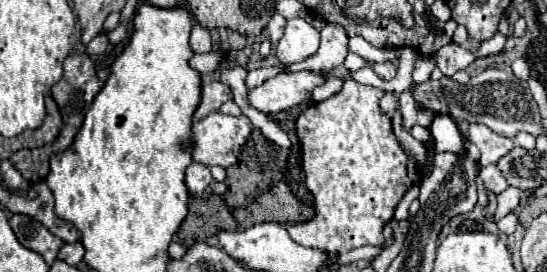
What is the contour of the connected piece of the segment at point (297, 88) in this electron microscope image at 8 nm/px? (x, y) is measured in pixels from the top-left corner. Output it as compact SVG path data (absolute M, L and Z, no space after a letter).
M298 71L298 73L280 73L260 87L248 91L248 101L262 113L288 111L310 99L312 91L324 85L324 73L316 71Z

